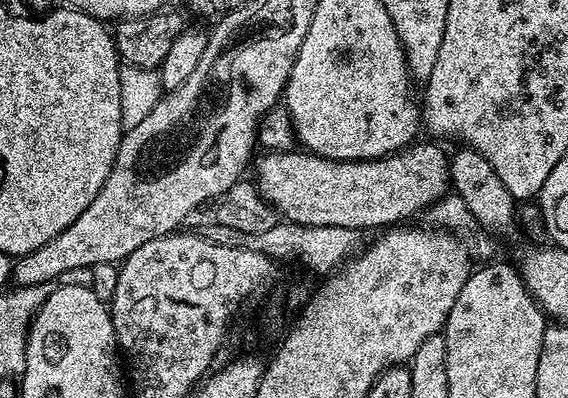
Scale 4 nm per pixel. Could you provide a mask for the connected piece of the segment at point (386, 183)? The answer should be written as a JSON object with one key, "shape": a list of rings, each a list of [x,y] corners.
{"shape":[[[413,142],[403,151],[395,151],[381,159],[359,159],[342,161],[324,159],[303,149],[261,154],[260,164],[256,167],[254,182],[261,196],[276,208],[277,216],[287,222],[303,227],[345,227],[351,231],[367,232],[367,227],[388,229],[403,224],[411,215],[419,211],[427,212],[433,203],[444,198],[450,191],[448,178],[449,156],[432,143]]]}

